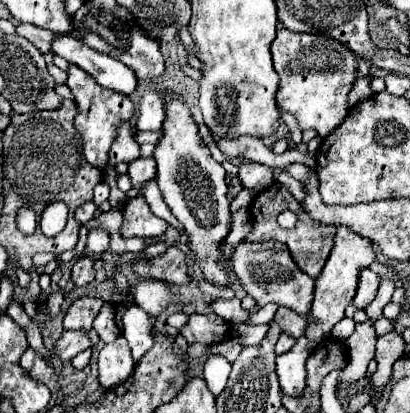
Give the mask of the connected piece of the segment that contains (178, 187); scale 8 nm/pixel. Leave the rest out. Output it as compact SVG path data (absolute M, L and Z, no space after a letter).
M164 94L166 100L166 120L164 120L164 136L156 146L154 152L154 160L156 160L156 182L158 188L164 196L164 202L170 206L172 214L178 218L178 222L182 224L182 228L188 234L188 242L190 242L190 252L194 254L194 262L202 268L202 274L208 282L212 282L214 286L220 288L232 288L232 268L230 268L230 260L232 260L232 252L226 254L224 252L224 240L230 234L230 226L232 226L232 212L230 212L230 200L228 200L228 186L224 182L224 168L210 156L208 146L204 146L204 142L198 136L198 128L190 116L190 110L176 98L172 98L172 94Z

